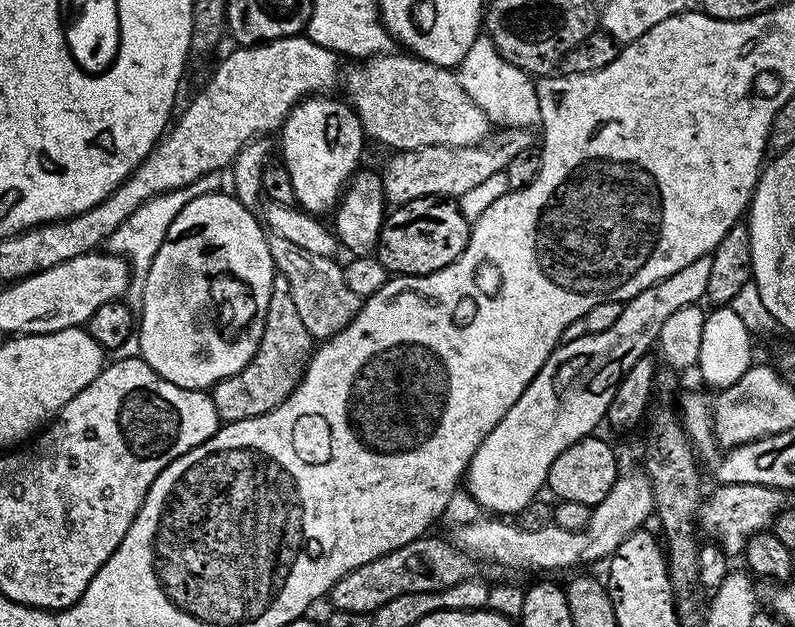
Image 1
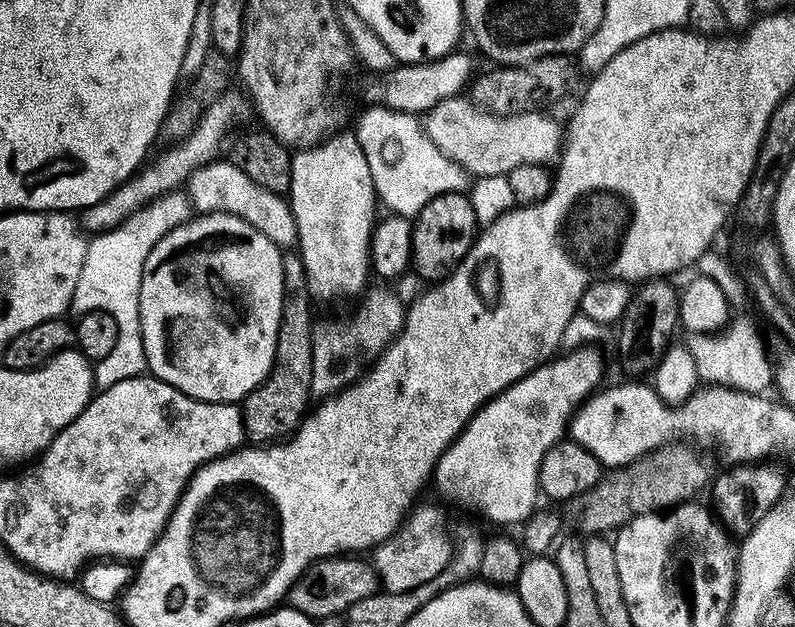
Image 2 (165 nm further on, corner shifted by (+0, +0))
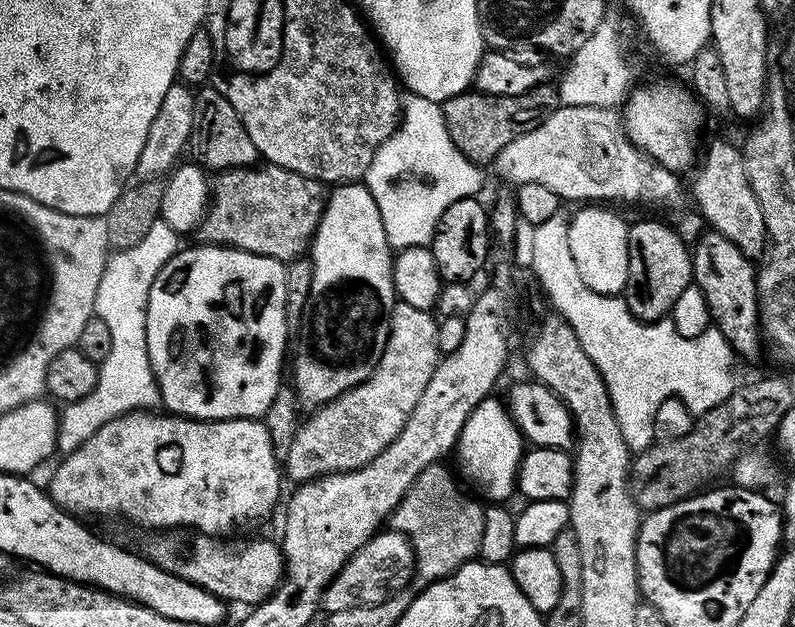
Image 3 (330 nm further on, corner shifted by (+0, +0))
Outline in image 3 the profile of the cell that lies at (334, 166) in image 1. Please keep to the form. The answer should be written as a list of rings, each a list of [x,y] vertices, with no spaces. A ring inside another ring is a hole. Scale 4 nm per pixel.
[[[345,182],[327,193],[324,212],[311,240],[310,259],[312,285],[308,305],[298,321],[300,341],[296,344],[296,377],[290,384],[297,401],[315,410],[370,376],[386,350],[388,333],[392,331],[392,308],[398,303],[392,277],[394,249],[386,238],[378,202],[374,202],[367,183]]]

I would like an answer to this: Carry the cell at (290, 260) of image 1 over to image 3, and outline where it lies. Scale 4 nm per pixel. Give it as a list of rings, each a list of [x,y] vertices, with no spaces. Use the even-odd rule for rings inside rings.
[[[397,303],[392,308],[392,331],[388,333],[388,341],[386,342],[386,350],[382,354],[382,358],[378,362],[378,366],[372,371],[370,376],[366,378],[358,386],[354,386],[350,390],[346,390],[338,398],[334,398],[328,404],[321,404],[319,408],[311,413],[312,417],[305,419],[299,425],[294,434],[294,442],[290,442],[290,454],[283,460],[283,467],[286,469],[286,476],[292,480],[296,480],[297,485],[308,483],[309,480],[316,480],[319,476],[329,476],[331,472],[349,472],[355,468],[361,468],[370,463],[374,458],[378,458],[378,454],[382,454],[382,450],[386,450],[386,446],[390,446],[390,442],[394,442],[394,438],[398,438],[398,434],[408,425],[410,414],[414,410],[414,406],[418,406],[418,398],[422,398],[422,390],[426,390],[426,382],[430,382],[430,378],[434,374],[437,364],[442,359],[442,349],[438,339],[438,320],[432,312],[426,310],[418,310],[418,306],[410,306],[409,304]]]

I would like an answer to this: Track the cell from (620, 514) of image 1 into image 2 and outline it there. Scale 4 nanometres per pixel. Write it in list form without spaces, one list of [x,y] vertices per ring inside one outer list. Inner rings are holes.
[[[421,503],[413,507],[390,538],[373,549],[371,563],[381,587],[392,593],[406,593],[422,582],[436,578],[452,560],[454,536],[448,533],[448,520],[440,508]]]

